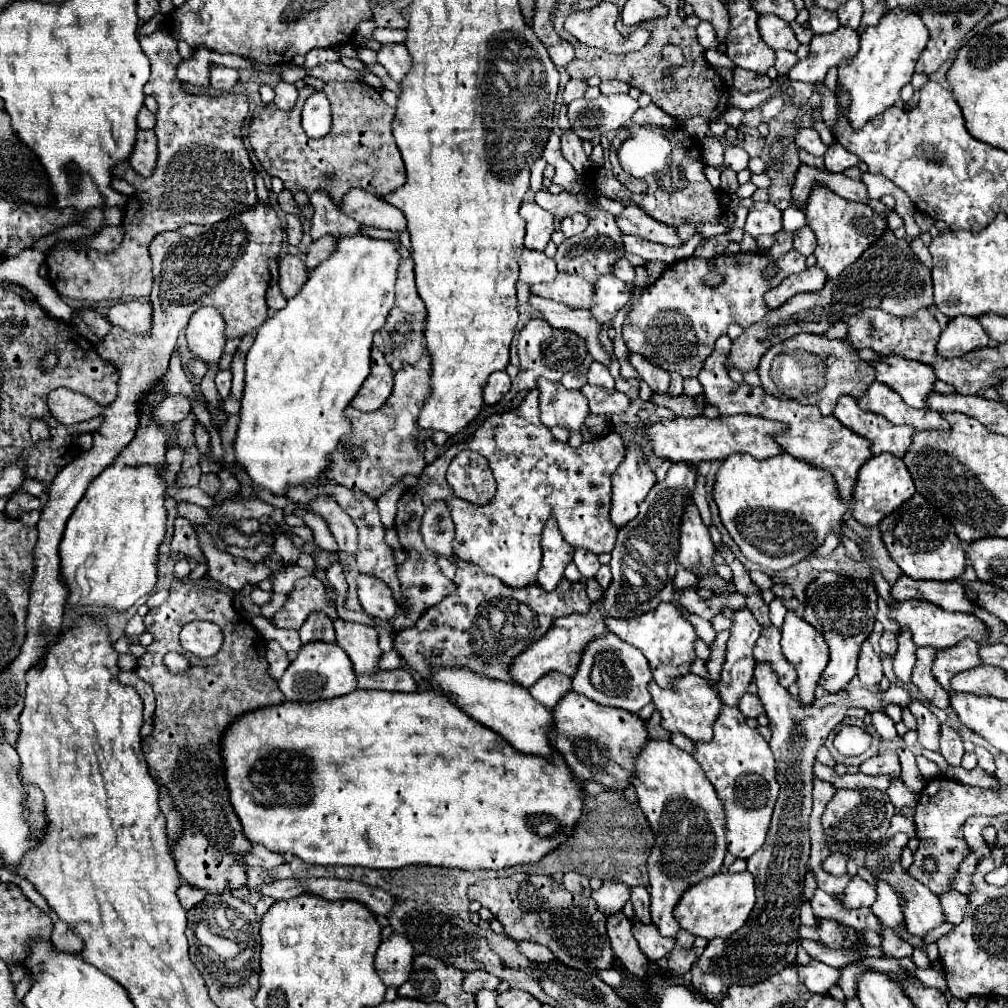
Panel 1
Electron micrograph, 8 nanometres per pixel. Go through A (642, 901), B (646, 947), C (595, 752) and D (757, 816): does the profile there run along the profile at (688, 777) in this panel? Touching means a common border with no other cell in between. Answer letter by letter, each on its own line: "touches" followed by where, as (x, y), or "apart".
A: touches (649, 904)
B: touches (660, 931)
C: touches (636, 761)
D: touches (718, 797)

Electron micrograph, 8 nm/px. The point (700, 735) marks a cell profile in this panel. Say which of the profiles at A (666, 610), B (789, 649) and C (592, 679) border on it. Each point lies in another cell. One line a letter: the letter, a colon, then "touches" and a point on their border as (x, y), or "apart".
A: touches (669, 688)
B: apart
C: touches (649, 691)

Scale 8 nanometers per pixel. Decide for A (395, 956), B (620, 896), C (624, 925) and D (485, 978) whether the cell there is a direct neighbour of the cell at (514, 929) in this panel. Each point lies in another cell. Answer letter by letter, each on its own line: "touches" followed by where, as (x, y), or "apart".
A: apart
B: touches (598, 906)
C: touches (609, 940)
D: apart

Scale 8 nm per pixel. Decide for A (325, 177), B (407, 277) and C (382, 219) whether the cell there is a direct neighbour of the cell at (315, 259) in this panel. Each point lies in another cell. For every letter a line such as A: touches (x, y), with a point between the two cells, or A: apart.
A: apart
B: apart
C: apart

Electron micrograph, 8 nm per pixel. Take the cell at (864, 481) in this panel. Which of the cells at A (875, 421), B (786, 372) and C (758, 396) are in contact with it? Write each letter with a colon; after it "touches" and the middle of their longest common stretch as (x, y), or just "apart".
A: touches (890, 453)
B: apart
C: touches (856, 480)

